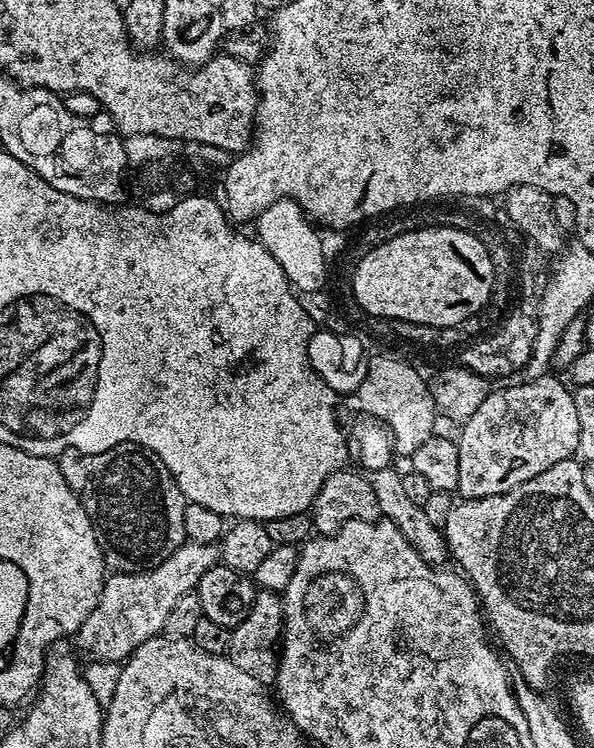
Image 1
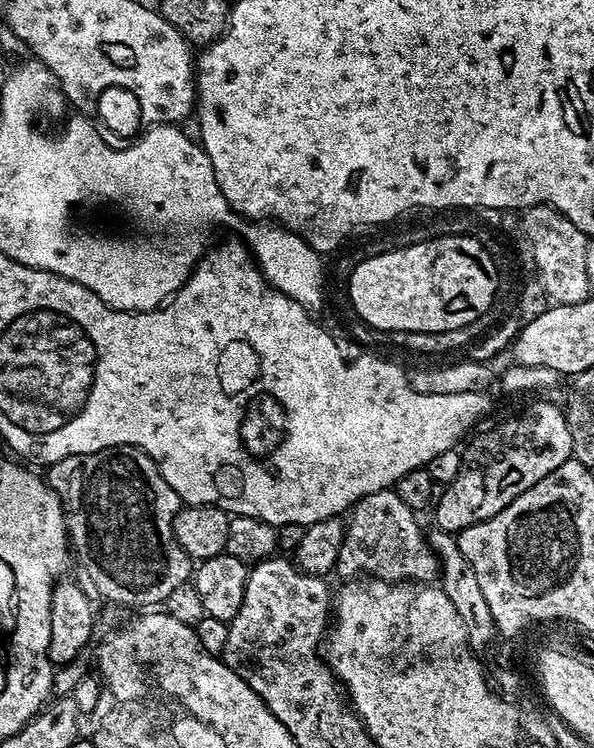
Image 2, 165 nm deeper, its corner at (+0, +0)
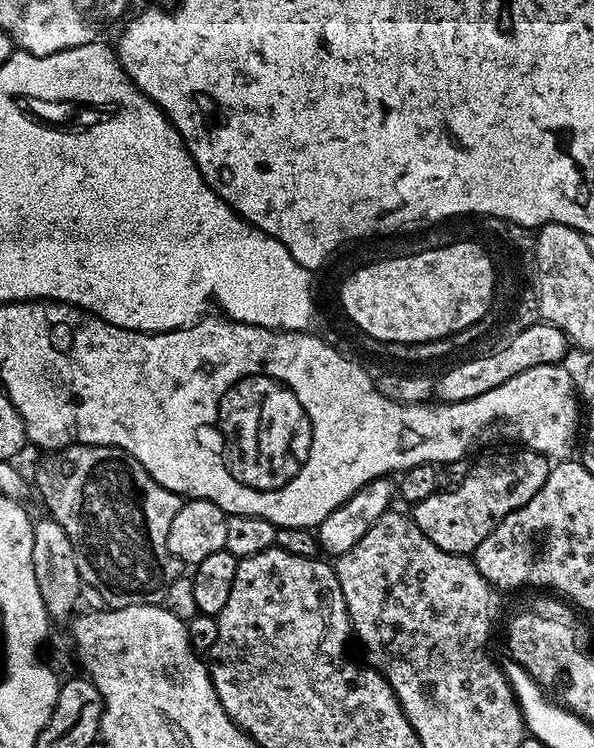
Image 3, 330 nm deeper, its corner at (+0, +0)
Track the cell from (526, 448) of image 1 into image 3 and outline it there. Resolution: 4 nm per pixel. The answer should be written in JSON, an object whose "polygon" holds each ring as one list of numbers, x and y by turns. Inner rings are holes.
{"polygon":[[517,447,516,452,500,452,473,463,466,474,466,482,457,488,438,490,430,498,411,505,412,520,438,546,447,552,475,553,476,547,514,510,526,506,546,482,549,457,531,448]]}

